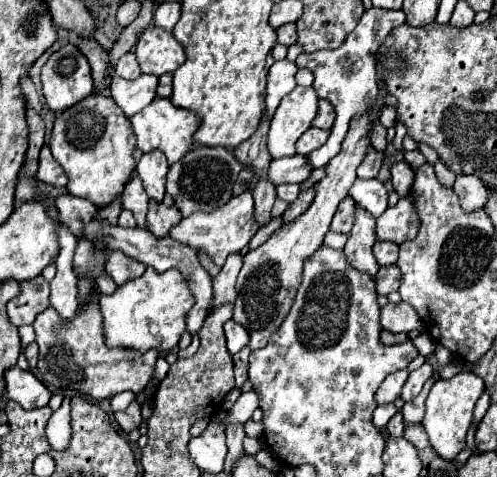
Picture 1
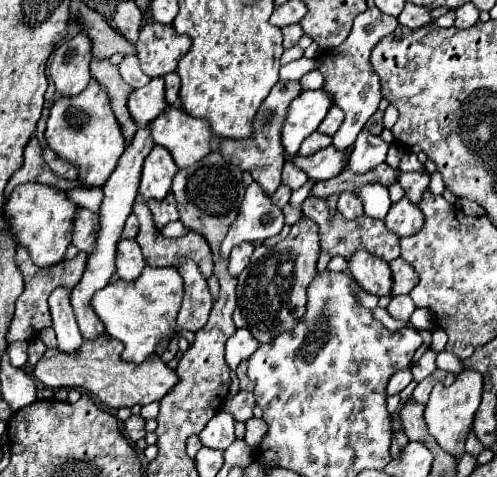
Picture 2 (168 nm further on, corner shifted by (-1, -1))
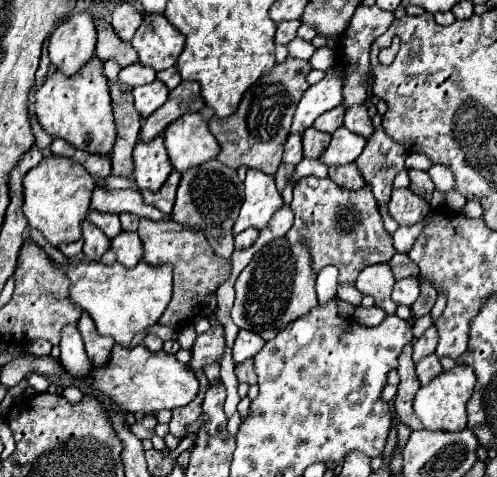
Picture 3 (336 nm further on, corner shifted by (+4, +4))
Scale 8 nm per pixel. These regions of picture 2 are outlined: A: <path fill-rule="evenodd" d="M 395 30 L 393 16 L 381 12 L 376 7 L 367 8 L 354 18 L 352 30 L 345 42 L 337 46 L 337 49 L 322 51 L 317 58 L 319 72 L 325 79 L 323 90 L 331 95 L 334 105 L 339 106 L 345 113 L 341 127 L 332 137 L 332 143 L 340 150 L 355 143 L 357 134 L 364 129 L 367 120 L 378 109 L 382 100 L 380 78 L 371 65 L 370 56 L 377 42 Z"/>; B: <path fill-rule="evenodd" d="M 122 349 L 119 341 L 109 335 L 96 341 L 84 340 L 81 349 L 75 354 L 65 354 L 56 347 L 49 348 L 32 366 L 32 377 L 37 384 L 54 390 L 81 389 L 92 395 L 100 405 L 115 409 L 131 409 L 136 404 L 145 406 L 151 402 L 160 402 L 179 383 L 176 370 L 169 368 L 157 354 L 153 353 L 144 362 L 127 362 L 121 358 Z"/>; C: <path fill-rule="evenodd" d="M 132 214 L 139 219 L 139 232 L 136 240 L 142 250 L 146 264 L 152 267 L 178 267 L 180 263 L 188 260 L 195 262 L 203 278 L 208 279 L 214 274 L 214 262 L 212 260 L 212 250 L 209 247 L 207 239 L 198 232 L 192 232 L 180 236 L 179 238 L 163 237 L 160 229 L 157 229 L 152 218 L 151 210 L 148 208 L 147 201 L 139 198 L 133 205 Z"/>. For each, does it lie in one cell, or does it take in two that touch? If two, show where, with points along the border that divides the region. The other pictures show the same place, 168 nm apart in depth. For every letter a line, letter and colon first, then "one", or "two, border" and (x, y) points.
A: one
B: one
C: one

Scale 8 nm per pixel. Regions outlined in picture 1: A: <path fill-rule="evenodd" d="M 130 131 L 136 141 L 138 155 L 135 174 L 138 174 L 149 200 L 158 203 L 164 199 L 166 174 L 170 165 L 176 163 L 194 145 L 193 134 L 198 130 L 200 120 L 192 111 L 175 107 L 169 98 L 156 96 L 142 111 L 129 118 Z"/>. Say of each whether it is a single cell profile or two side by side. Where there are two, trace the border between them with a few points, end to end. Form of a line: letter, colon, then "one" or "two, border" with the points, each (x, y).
A: two, border (140, 154), (152, 149), (158, 149), (169, 165)

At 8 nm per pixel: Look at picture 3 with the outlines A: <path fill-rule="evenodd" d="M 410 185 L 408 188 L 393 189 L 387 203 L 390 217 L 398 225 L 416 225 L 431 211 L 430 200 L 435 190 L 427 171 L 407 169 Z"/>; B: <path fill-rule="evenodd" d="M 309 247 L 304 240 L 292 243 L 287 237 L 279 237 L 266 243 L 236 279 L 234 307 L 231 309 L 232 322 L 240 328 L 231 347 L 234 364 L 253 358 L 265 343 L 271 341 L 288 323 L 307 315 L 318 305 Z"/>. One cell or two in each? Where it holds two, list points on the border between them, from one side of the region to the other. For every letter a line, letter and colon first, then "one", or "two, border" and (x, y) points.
A: two, border (406, 188), (409, 188), (428, 202)
B: two, border (240, 330), (242, 328), (251, 330), (266, 342)

